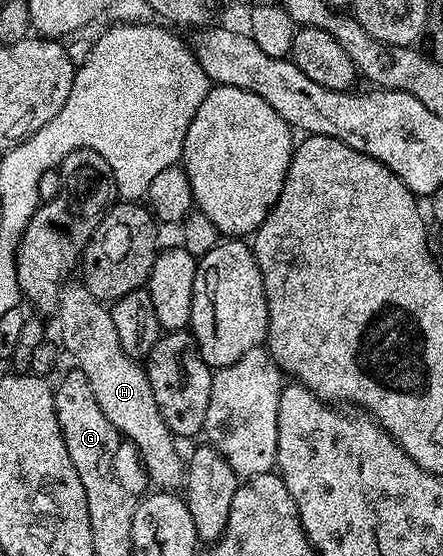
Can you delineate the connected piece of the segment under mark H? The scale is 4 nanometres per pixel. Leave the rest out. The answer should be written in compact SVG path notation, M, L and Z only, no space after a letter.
M72 280L60 289L59 318L59 341L67 357L69 354L76 361L73 362L75 369L81 370L86 380L90 380L94 400L98 400L98 408L106 412L106 420L110 420L127 441L129 438L136 445L144 461L144 470L156 485L153 487L164 492L179 491L186 482L185 455L180 455L176 447L178 439L164 423L158 400L154 400L154 392L150 388L147 369L122 348L111 309L99 302L79 281Z

